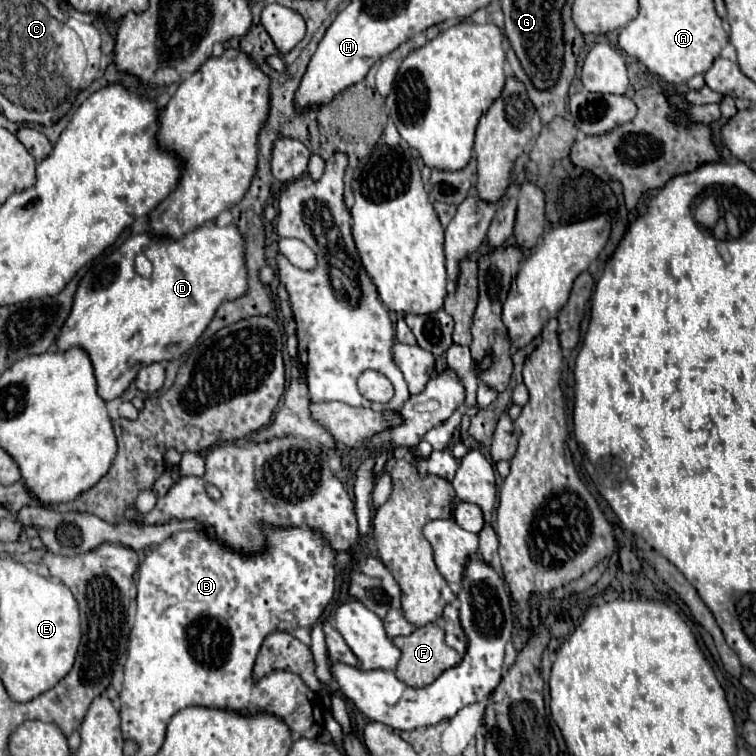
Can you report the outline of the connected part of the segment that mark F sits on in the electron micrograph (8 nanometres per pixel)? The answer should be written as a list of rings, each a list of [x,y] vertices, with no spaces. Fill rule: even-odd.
[[[436,623],[420,627],[412,635],[408,635],[408,637],[394,637],[392,641],[402,651],[396,675],[398,675],[398,679],[402,683],[406,683],[410,687],[430,685],[432,681],[436,681],[436,677],[440,677],[440,673],[444,673],[444,669],[456,667],[460,663],[460,657],[462,657],[460,653],[456,653],[452,647],[446,645],[446,641],[444,641],[444,629],[438,627]]]

